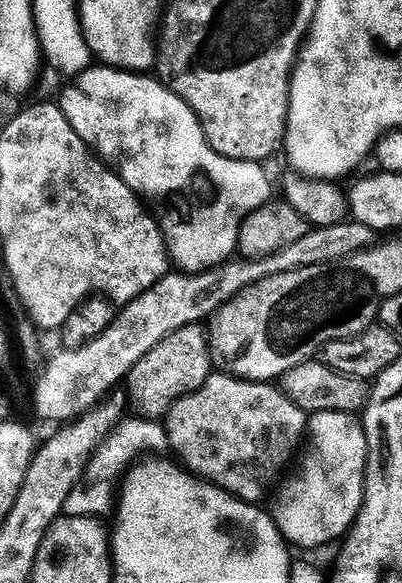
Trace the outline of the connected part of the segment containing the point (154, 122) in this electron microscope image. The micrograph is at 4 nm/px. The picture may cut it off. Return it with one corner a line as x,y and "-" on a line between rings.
94,64
71,82
74,83
60,97
68,124
76,128
76,136
80,136
86,146
113,168
134,194
156,211
171,263
187,274
201,274
231,261
238,250
243,220
271,201
267,167
217,154
208,144
196,112
192,112
192,108
188,108
188,104
184,104
184,100
180,100
180,96
176,96
176,92
169,90
157,77

